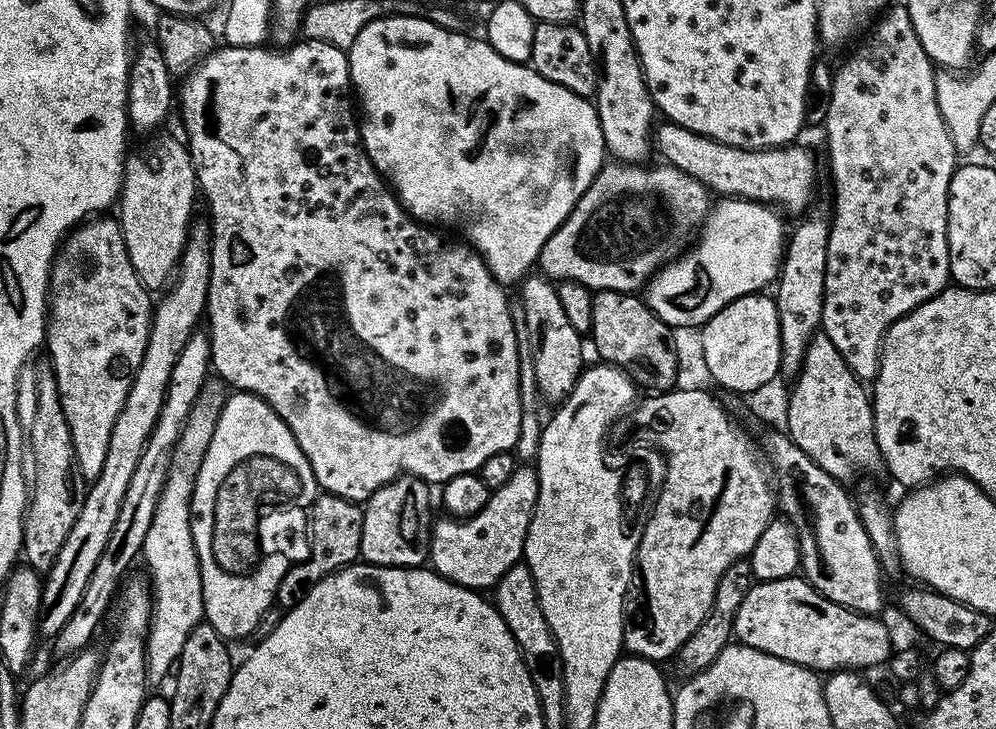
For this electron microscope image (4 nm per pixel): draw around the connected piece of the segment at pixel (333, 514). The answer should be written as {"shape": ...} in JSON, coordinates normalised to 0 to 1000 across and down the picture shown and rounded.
{"shape":[[[321,678],[318,679],[312,697],[308,698],[307,708],[309,708],[307,765],[294,772],[293,779],[277,805],[276,827],[282,829],[280,833],[285,837],[299,831],[299,826],[307,820],[307,815],[315,802],[332,790],[334,785],[340,785],[341,781],[361,768],[365,698],[358,687]]]}

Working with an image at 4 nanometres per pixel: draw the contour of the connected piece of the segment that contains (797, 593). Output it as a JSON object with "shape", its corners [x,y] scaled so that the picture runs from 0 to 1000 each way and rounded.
{"shape":[[[803,787],[756,800],[753,815],[749,815],[749,820],[745,820],[745,831],[741,831],[741,842],[737,842],[735,870],[738,882],[765,892],[765,897],[777,897],[777,903],[797,908],[820,925],[868,919],[867,916],[880,916],[883,911],[885,915],[891,912],[892,901],[898,893],[896,872],[884,848],[867,845],[849,831],[841,831],[841,826],[833,826],[833,820],[829,820]]]}

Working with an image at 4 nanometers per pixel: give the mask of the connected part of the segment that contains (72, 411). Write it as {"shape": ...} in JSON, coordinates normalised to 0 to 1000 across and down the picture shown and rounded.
{"shape":[[[108,299],[89,300],[64,325],[52,358],[52,380],[48,383],[46,483],[48,477],[48,488],[52,492],[50,509],[56,521],[62,568],[73,604],[76,639],[84,656],[95,656],[102,645],[102,634],[106,634],[110,590],[114,590],[114,573],[118,573],[131,540],[135,513],[139,502],[143,502],[155,427],[154,407],[149,407],[152,406],[150,396],[141,388],[131,359],[119,300],[104,300]]]}

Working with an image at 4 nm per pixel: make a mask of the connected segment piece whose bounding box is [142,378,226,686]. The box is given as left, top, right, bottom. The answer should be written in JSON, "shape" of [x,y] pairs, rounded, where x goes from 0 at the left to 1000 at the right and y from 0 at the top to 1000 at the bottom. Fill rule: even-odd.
{"shape":[[[220,520],[206,521],[191,571],[187,573],[187,584],[179,601],[177,616],[173,620],[169,654],[155,700],[155,716],[151,716],[151,727],[147,733],[143,768],[149,772],[149,785],[153,789],[153,852],[149,856],[149,877],[145,881],[150,940],[160,940],[168,929],[165,926],[168,922],[170,926],[176,918],[191,864],[195,864],[195,859],[205,850],[203,787],[193,731],[193,674],[203,639],[203,628],[211,612],[211,601],[215,601],[226,547],[227,532]]]}

